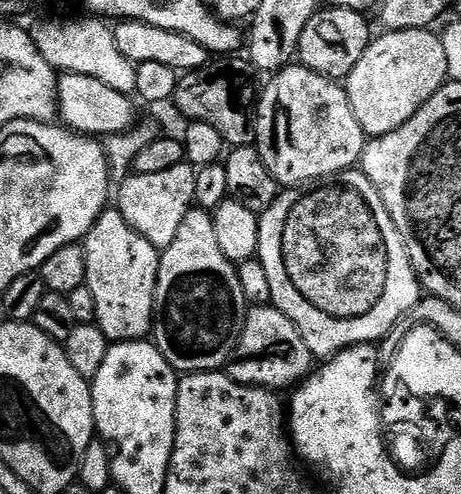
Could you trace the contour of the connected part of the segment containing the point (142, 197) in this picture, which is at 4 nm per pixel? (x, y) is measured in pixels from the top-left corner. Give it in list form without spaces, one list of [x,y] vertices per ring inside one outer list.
[[[185,161],[159,173],[130,174],[116,188],[116,210],[121,212],[123,221],[127,221],[135,233],[151,241],[153,247],[163,249],[175,241],[175,233],[179,233],[183,217],[187,217],[187,213],[195,206],[196,176],[196,170]]]

